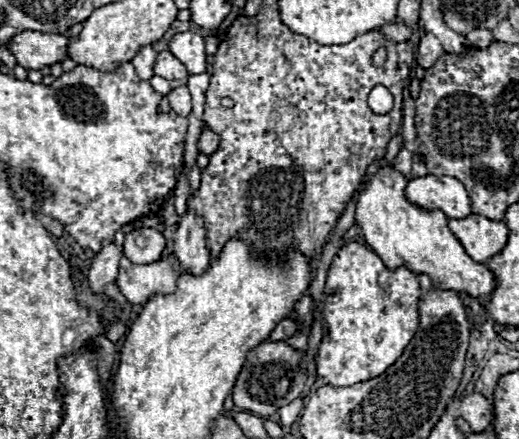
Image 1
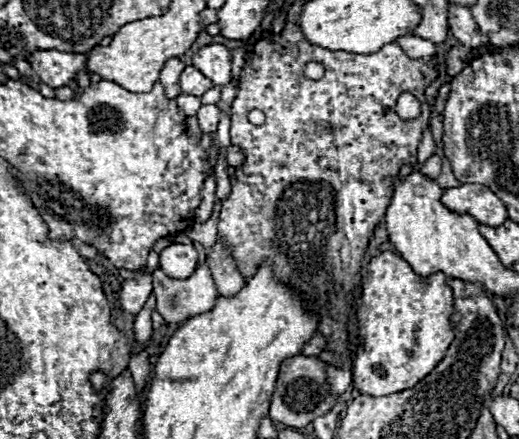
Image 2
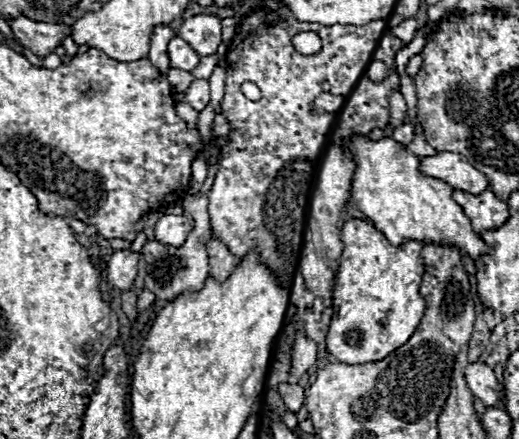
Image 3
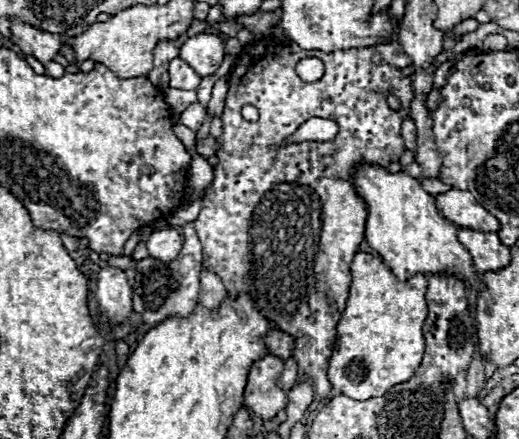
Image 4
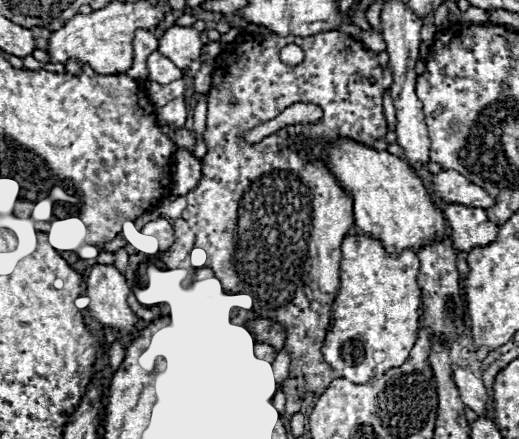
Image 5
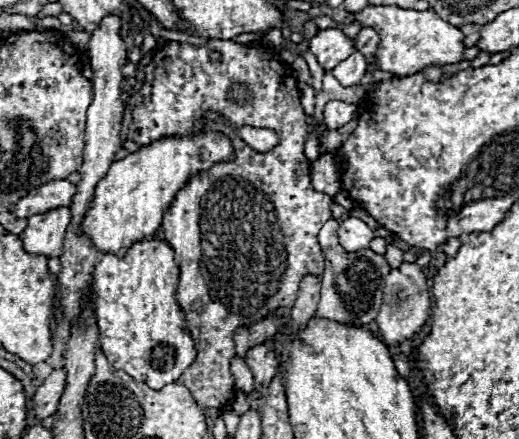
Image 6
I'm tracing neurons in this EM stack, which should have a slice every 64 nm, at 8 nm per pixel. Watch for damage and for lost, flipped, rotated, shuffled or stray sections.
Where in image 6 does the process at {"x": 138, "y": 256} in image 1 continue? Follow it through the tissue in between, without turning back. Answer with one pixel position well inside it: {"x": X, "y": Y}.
{"x": 353, "y": 234}

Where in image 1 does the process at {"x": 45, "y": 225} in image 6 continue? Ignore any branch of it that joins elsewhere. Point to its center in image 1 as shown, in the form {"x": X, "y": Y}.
{"x": 482, "y": 239}

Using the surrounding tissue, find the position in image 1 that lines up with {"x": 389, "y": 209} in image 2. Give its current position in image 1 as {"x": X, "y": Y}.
{"x": 359, "y": 198}

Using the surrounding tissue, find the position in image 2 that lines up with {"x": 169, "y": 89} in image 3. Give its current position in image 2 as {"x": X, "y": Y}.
{"x": 179, "y": 116}

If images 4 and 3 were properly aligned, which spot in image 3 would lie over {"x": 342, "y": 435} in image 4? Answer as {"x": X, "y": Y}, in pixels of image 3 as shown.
{"x": 343, "y": 400}

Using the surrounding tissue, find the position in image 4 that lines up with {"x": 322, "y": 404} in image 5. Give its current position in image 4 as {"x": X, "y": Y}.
{"x": 324, "y": 418}

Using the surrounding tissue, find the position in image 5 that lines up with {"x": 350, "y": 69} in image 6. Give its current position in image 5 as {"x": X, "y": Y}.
{"x": 160, "y": 67}

